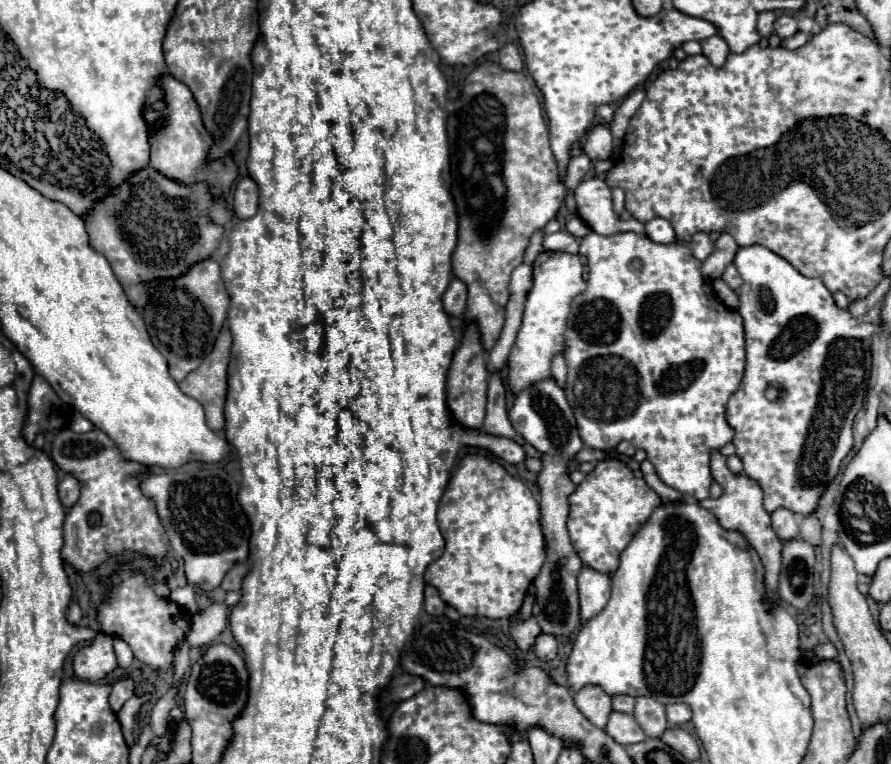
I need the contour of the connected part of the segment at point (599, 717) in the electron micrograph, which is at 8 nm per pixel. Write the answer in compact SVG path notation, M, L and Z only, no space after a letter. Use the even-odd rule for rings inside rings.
M586 685L580 691L574 693L574 705L578 707L578 711L596 727L604 729L608 715L612 711L612 699L610 695L596 687L596 685Z

